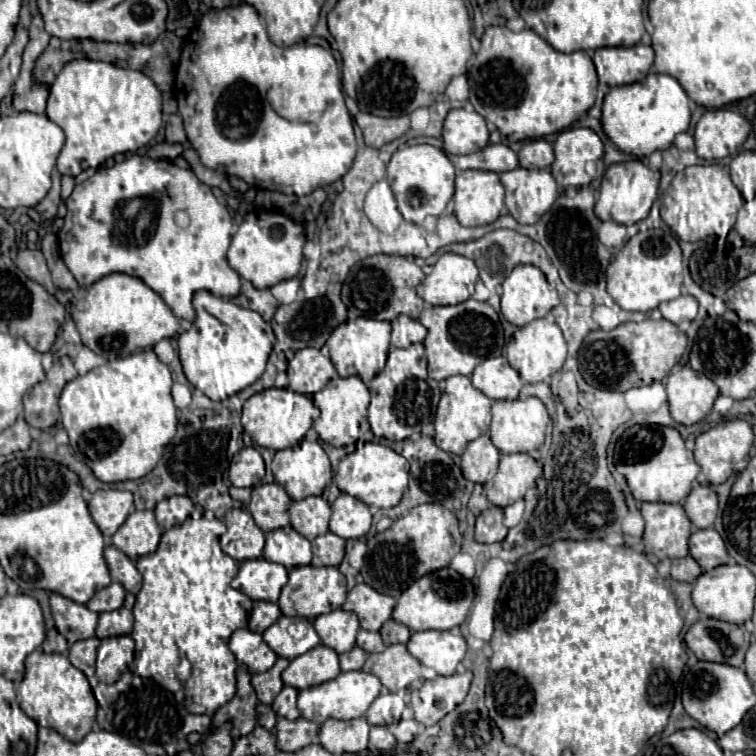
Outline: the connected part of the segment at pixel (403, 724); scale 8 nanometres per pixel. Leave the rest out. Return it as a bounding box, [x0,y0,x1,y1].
[392,720,418,742]

